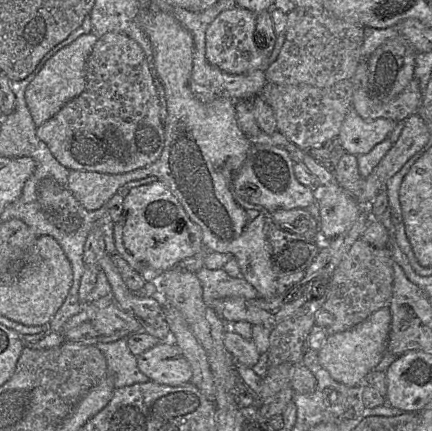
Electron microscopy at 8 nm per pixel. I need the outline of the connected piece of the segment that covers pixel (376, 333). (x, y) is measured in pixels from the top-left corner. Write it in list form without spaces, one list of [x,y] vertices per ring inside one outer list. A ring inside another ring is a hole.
[[[386,306],[346,331],[327,335],[321,348],[317,350],[319,363],[336,381],[346,386],[364,384],[366,375],[378,365],[387,352],[390,325],[391,313]]]

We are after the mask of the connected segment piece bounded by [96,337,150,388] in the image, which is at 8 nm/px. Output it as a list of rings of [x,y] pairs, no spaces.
[[[127,337],[115,342],[99,343],[96,347],[103,352],[115,388],[149,382],[137,366],[137,357],[131,353]]]

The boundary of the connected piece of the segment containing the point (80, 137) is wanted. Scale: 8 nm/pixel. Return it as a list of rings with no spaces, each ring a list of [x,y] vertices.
[[[108,32],[98,38],[86,63],[84,91],[67,102],[53,117],[36,129],[54,158],[72,170],[121,174],[156,162],[165,142],[164,123],[159,115],[159,99],[142,48],[123,33]]]

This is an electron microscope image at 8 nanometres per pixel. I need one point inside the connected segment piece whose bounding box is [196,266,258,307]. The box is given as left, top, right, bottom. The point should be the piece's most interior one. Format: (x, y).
(216, 284)

